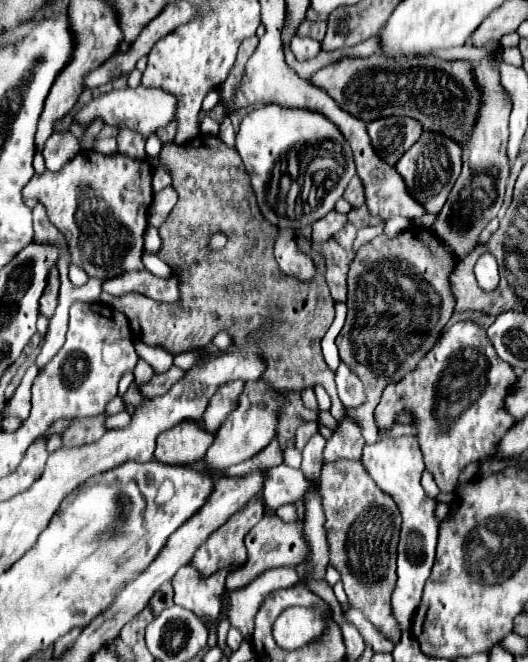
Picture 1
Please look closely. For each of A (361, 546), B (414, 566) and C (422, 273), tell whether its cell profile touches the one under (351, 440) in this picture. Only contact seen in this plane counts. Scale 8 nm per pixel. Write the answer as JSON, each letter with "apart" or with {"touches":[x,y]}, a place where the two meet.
{"A":{"touches":[342,458]},"B":{"touches":[362,451]},"C":{"touches":[362,434]}}

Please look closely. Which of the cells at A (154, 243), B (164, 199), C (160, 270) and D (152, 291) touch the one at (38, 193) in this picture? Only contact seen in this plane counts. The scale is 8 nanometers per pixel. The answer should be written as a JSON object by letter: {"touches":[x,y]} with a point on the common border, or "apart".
{"A":{"touches":[143,238]},"B":{"touches":[148,208]},"C":{"touches":[142,261]},"D":{"touches":[122,273]}}

